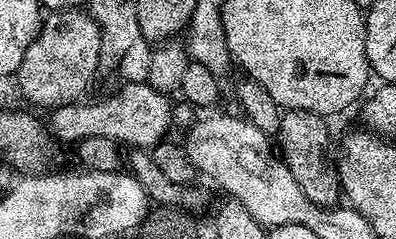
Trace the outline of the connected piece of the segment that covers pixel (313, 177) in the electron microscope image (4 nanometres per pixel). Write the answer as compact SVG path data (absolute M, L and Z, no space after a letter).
M285 110L281 114L278 143L282 145L280 155L290 169L294 181L298 182L302 193L319 207L333 206L340 197L339 174L330 163L330 131L323 116L311 113L310 110Z

